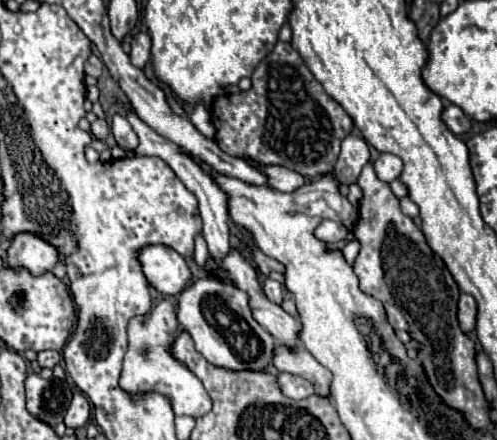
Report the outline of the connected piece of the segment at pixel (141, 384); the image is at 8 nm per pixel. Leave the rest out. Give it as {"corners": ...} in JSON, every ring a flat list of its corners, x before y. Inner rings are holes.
{"corners":[[159,301,147,315,137,315,129,323,129,349,125,353,123,371,119,379,119,387,131,395,141,393,161,393,169,397,175,415,203,417,211,411,211,399,203,387,203,383,189,371,179,359,173,359,173,339,183,333,181,323,177,323,175,307,171,301]]}

